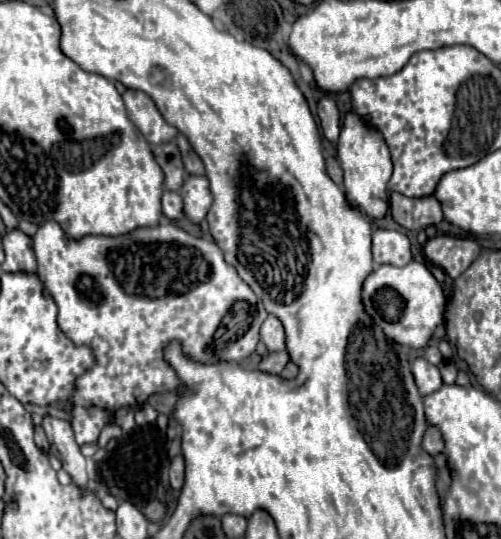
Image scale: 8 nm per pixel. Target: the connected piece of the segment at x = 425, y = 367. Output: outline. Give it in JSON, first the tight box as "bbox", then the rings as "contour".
{"bbox":[412,357,442,395],"contour":[[[418,357],[414,363],[412,363],[412,375],[414,375],[414,381],[418,385],[418,391],[422,395],[430,395],[434,393],[436,389],[442,387],[442,379],[440,379],[440,371],[436,365],[430,365],[426,359]]]}

